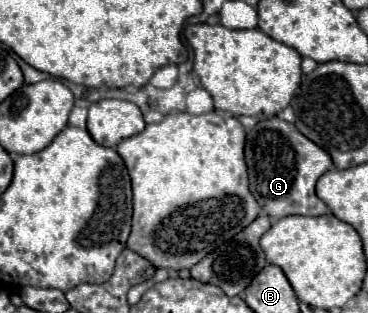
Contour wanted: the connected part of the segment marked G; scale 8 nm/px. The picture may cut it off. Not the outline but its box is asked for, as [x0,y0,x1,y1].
[245,116,333,218]

